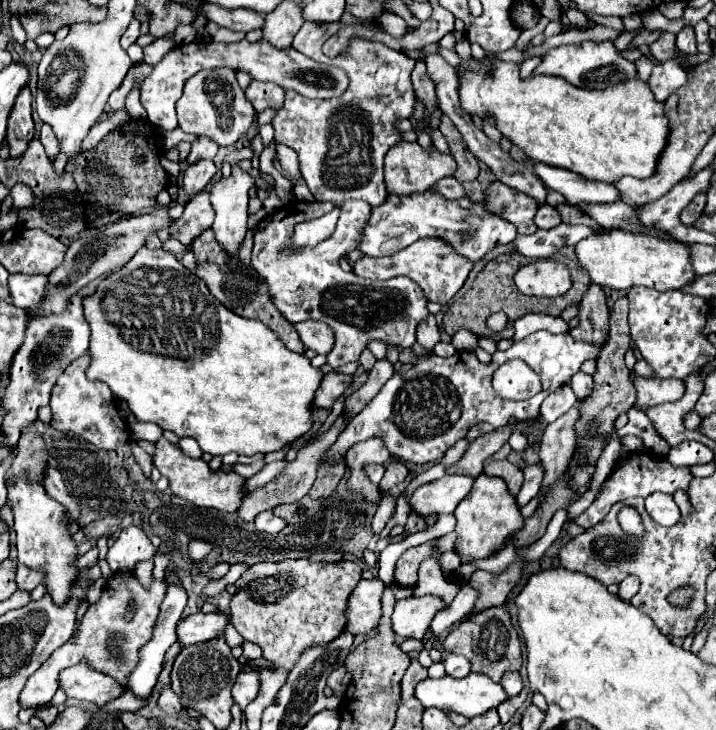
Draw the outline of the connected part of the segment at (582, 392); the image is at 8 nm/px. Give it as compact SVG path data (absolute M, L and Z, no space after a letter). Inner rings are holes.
M578 371L570 379L570 387L574 389L576 397L586 397L586 395L592 393L592 377L588 373L584 373L584 371Z

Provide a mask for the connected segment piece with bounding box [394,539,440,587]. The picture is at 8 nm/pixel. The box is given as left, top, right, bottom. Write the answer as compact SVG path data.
M438 539L428 541L424 545L418 545L418 547L412 547L412 549L402 553L402 557L396 563L396 571L394 571L394 579L398 585L402 585L402 587L414 587L416 585L416 573L418 573L420 563L424 559L430 559L430 557L440 557L440 553L434 549L436 541Z

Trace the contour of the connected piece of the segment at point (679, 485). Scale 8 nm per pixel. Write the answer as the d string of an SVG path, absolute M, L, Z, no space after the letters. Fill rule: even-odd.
M636 451L624 463L620 463L620 465L614 467L614 471L602 483L602 489L600 489L598 497L594 499L594 503L582 515L578 515L574 519L574 523L580 525L580 527L584 527L584 529L590 529L596 523L600 523L606 517L606 513L612 509L612 505L618 503L618 501L624 501L628 497L648 497L648 495L652 495L656 491L670 493L670 495L676 493L678 489L688 491L692 479L694 477L690 473L690 467L672 467L672 463L668 463L666 457L650 455L648 451Z

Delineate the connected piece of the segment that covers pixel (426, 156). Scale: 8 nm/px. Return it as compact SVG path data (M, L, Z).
M400 141L392 151L388 151L384 161L384 181L386 191L392 195L412 195L412 193L424 193L430 191L440 179L452 177L456 173L456 161L452 155L444 155L440 151L428 153L418 143Z

